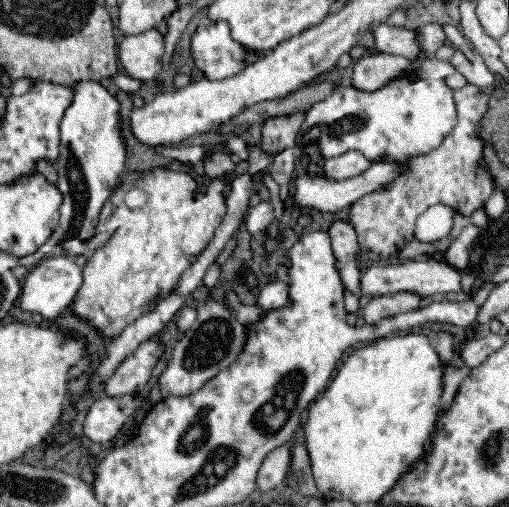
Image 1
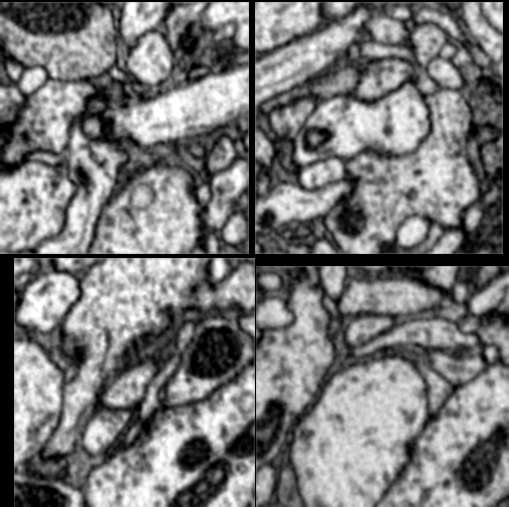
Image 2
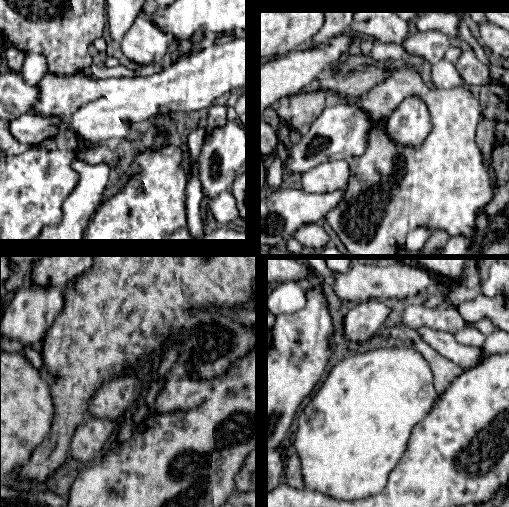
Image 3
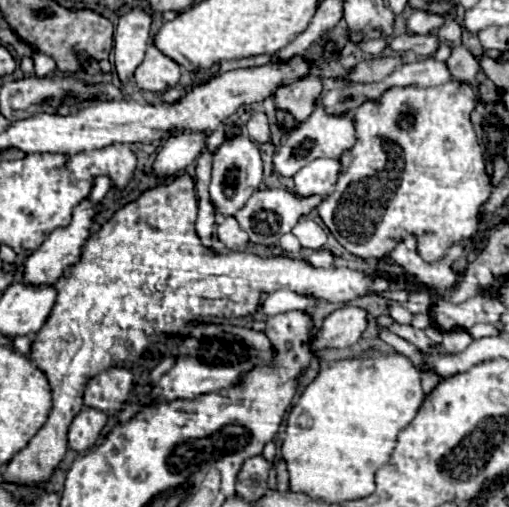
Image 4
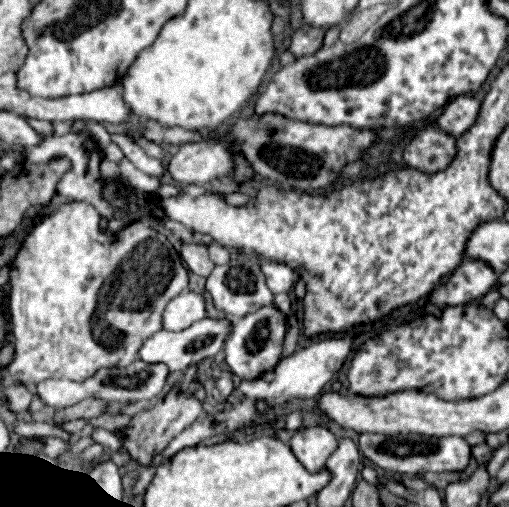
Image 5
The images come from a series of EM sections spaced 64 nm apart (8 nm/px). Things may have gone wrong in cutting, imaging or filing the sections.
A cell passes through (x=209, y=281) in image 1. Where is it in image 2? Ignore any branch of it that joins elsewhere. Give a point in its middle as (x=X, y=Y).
(x=220, y=266)

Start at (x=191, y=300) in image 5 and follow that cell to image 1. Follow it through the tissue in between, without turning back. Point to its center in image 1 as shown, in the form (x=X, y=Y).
(x=352, y=164)

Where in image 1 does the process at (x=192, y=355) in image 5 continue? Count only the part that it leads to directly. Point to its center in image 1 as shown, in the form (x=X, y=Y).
(x=402, y=120)

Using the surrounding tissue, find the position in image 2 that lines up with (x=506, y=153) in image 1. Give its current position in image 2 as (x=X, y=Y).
(x=487, y=160)

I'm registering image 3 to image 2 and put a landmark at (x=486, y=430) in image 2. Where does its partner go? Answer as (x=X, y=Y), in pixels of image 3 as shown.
(x=495, y=415)

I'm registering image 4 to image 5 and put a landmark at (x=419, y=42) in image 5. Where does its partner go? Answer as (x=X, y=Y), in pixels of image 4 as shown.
(x=139, y=495)

